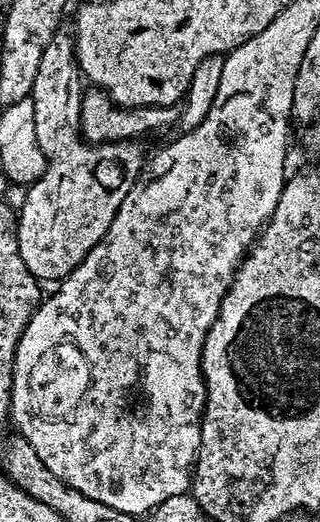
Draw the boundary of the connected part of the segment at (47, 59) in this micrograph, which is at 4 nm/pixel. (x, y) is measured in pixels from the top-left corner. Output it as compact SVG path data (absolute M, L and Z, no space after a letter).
M59 29L55 31L54 36L48 45L44 48L44 57L40 57L40 69L36 69L36 81L30 90L30 98L34 100L32 105L32 121L36 121L36 139L40 145L40 149L46 158L46 168L44 173L35 183L26 187L26 196L24 197L24 205L17 208L18 217L18 252L20 257L24 257L24 265L30 272L34 274L35 279L45 281L45 279L55 279L61 281L67 275L72 274L80 265L80 261L84 261L84 257L88 257L88 253L95 245L102 240L104 233L108 233L108 229L112 225L112 217L116 217L116 209L120 209L120 205L124 201L124 197L128 197L128 193L139 182L140 176L143 174L142 163L147 162L148 151L145 151L138 141L127 141L124 143L87 143L82 138L82 97L84 94L84 76L78 70L78 58L74 55L74 36L69 30Z

